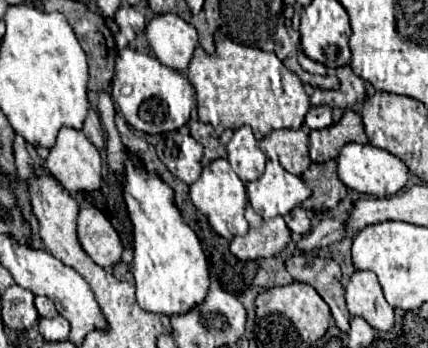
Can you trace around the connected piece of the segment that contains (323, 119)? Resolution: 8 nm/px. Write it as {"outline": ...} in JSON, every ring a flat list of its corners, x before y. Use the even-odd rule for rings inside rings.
{"outline":[[317,105,317,107,311,107,307,117,305,117,305,125,309,129,325,129,333,123,333,109,331,107,325,107,325,105]]}

